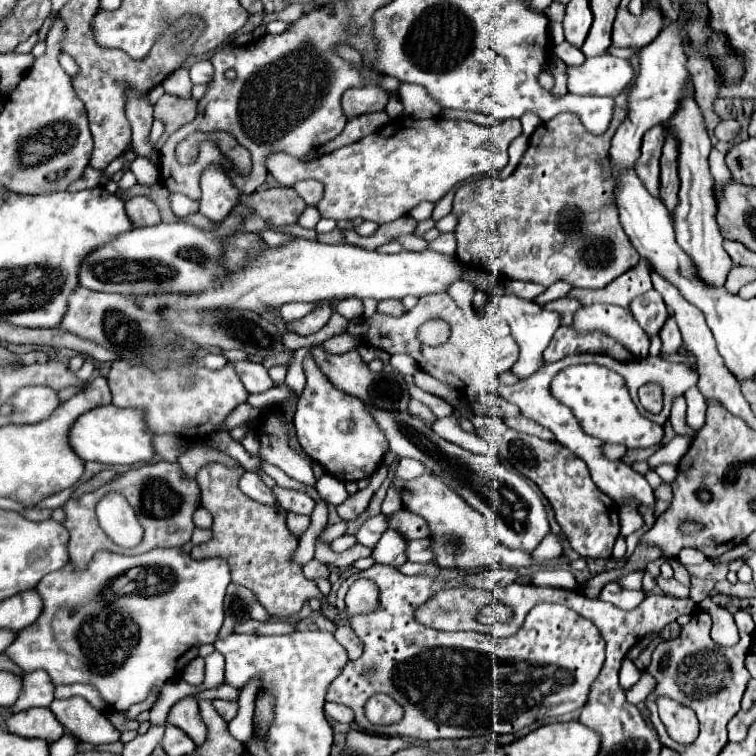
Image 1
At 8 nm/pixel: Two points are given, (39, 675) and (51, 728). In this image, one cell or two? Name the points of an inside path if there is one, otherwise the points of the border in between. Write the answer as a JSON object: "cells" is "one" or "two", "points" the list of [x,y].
{"cells":"two","points":[[6,718],[10,717],[12,714],[15,714],[16,712],[21,712],[24,710],[29,710],[37,707],[50,707]]}

